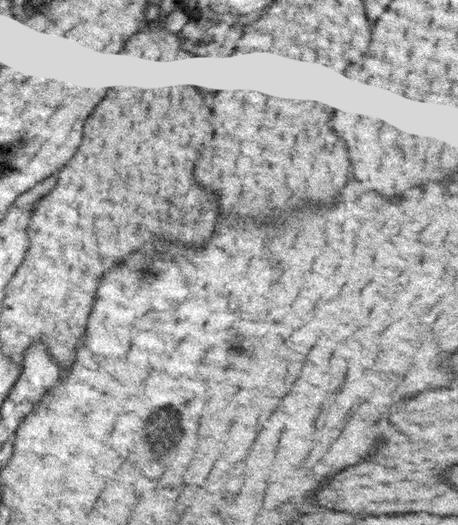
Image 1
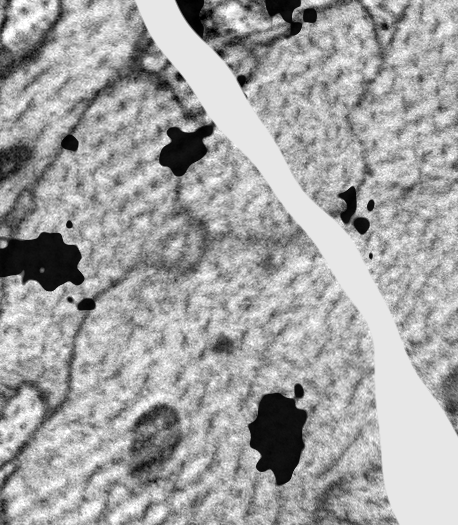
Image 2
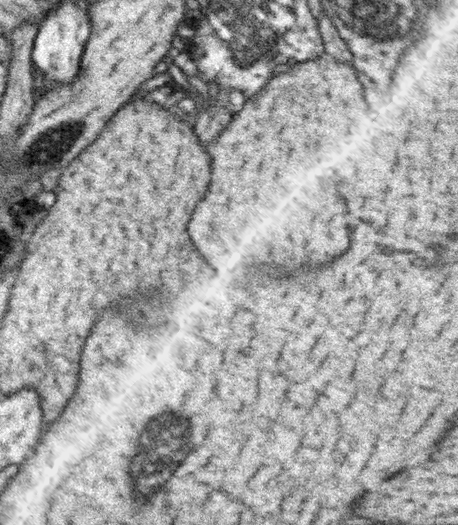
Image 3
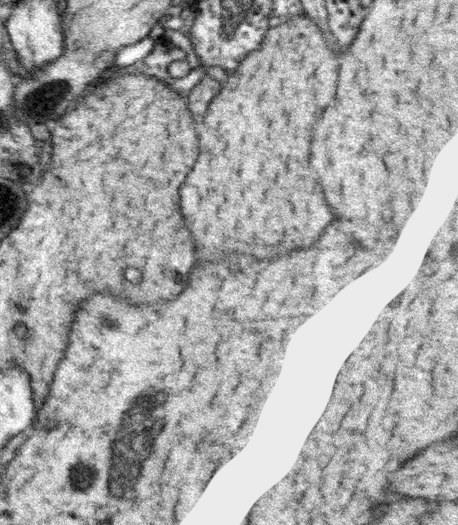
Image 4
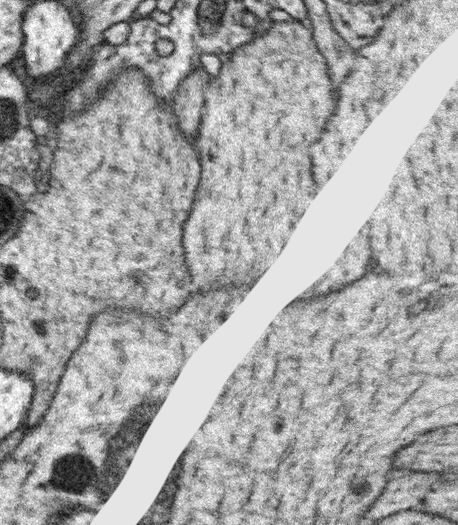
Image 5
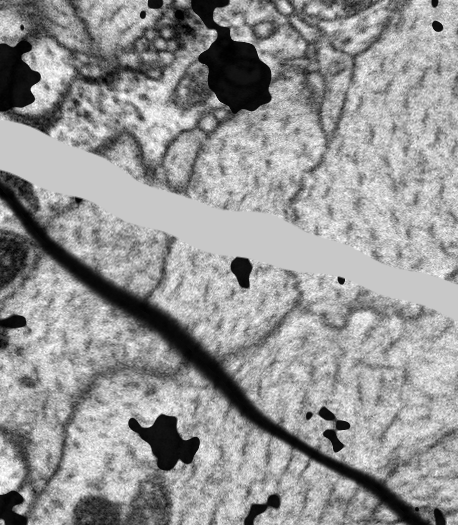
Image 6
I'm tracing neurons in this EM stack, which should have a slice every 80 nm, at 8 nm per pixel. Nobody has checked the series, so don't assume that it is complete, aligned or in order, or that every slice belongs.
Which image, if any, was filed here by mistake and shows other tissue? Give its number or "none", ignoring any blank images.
none

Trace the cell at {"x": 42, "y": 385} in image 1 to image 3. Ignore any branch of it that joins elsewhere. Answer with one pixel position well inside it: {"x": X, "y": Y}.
{"x": 13, "y": 423}

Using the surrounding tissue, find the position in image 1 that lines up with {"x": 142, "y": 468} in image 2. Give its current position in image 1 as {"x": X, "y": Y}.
{"x": 145, "y": 466}

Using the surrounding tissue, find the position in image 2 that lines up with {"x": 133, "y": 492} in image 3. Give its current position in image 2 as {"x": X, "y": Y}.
{"x": 129, "y": 494}

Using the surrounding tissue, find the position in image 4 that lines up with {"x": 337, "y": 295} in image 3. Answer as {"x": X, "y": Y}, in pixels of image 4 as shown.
{"x": 319, "y": 259}

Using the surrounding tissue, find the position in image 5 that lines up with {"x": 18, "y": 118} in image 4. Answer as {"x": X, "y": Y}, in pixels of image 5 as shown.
{"x": 17, "y": 115}

